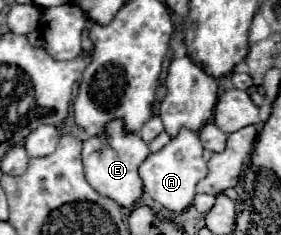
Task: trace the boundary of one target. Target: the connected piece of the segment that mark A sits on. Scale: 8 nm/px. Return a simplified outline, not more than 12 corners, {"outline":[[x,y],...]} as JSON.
{"outline":[[186,128],[140,166],[144,192],[184,212],[208,174]]}

